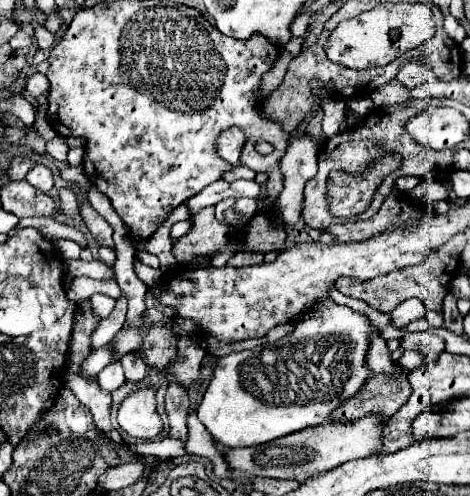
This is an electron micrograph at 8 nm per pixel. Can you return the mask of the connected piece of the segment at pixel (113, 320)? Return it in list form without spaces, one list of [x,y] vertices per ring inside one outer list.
[[[121,297],[113,309],[113,313],[105,319],[99,319],[99,325],[97,325],[97,331],[93,331],[93,337],[91,337],[91,349],[97,349],[101,345],[107,345],[113,335],[123,327],[125,323],[125,313],[127,313],[127,299]]]

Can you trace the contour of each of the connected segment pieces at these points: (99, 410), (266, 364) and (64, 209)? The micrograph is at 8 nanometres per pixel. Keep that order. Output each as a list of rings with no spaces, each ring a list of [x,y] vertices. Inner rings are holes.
[[[69,375],[67,377],[67,387],[75,393],[75,397],[87,405],[93,413],[95,425],[105,431],[115,443],[121,443],[121,435],[119,431],[113,429],[111,421],[109,421],[109,411],[111,411],[111,393],[107,393],[105,389],[101,389],[101,385],[97,381],[85,381],[79,375]]]
[[[323,299],[313,309],[321,315],[299,315],[291,335],[217,361],[213,379],[197,409],[199,421],[217,443],[231,449],[253,447],[319,425],[341,401],[361,389],[369,377],[365,363],[369,335],[379,333],[377,327],[365,315],[331,299]]]
[[[63,187],[59,191],[59,211],[69,217],[75,217],[79,213],[79,201],[71,187]]]

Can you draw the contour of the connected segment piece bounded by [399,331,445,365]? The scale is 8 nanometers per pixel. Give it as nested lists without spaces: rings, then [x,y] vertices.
[[[435,331],[405,333],[399,343],[401,343],[401,349],[419,349],[419,351],[423,351],[427,365],[433,365],[437,361],[439,353],[445,349],[443,337],[439,337]]]

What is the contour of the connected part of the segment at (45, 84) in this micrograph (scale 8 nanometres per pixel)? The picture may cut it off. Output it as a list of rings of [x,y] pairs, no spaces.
[[[33,75],[33,77],[27,77],[27,87],[25,87],[33,97],[41,95],[41,93],[47,93],[49,91],[49,81],[45,75]]]

